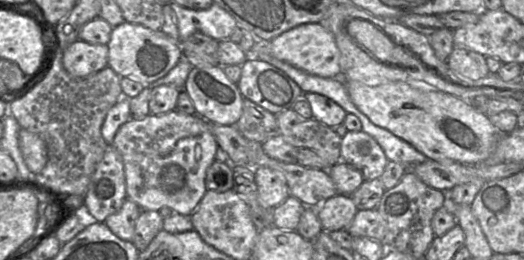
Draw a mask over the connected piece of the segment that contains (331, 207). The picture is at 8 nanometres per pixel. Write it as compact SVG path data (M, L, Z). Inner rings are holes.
M337 194L315 207L323 231L347 229L358 209L350 195Z

